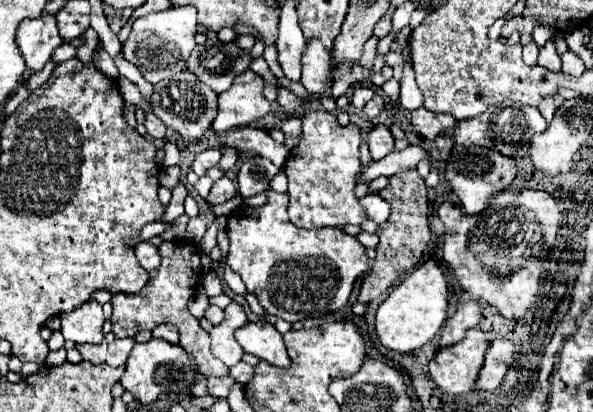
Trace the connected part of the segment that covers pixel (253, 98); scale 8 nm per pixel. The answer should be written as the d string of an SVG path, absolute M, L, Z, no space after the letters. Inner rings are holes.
M251 70L239 74L231 88L219 94L217 116L213 120L215 132L253 124L269 112L269 102L263 96L263 78Z

